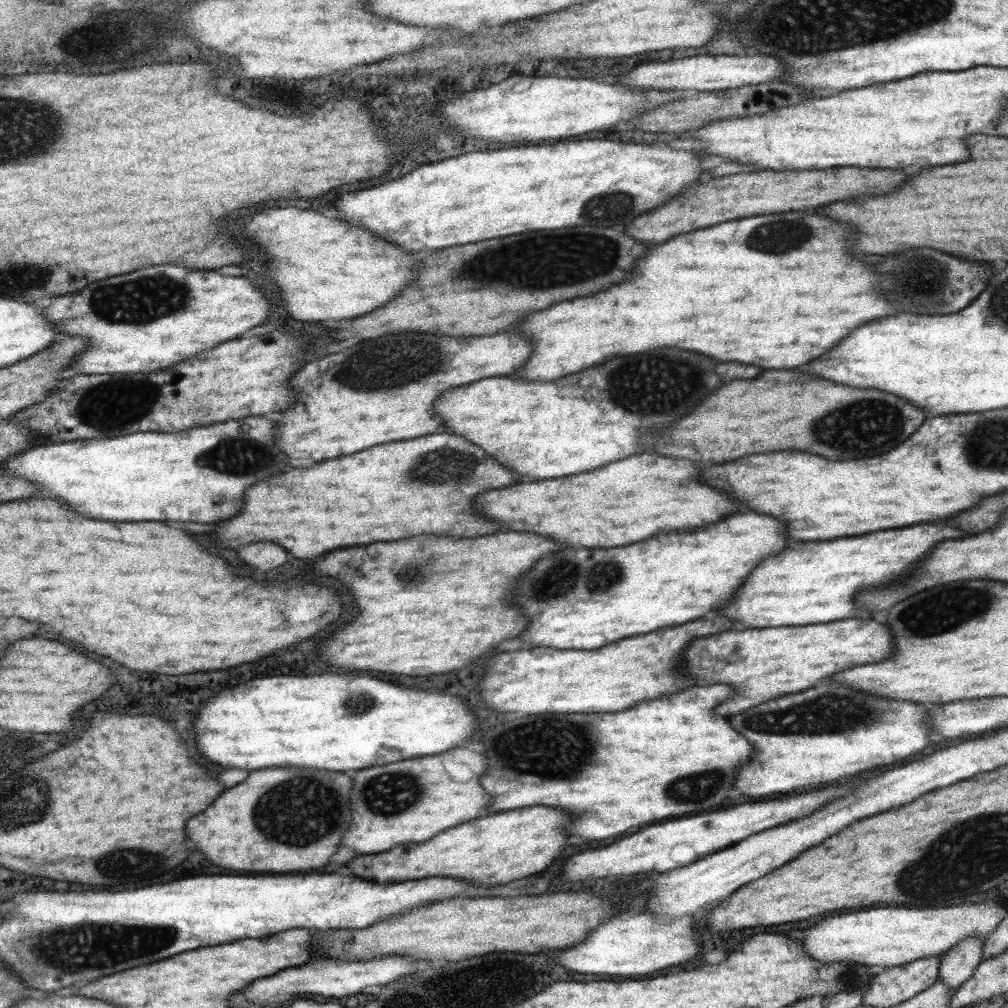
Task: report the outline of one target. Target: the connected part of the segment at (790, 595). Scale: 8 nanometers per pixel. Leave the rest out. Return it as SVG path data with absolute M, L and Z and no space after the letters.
M919 524L909 528L897 528L889 532L873 532L869 536L851 536L841 540L827 540L827 542L797 542L793 544L793 550L787 548L777 556L765 560L765 564L755 568L749 574L749 580L741 584L741 588L735 592L731 604L721 612L721 616L727 616L743 626L751 628L777 628L777 626L805 626L805 624L825 624L831 620L843 620L855 616L855 604L853 596L857 590L863 588L875 588L883 586L893 580L903 578L903 572L909 572L919 564L919 558L923 558L937 542L941 540L961 540L963 532L953 526L935 526L935 524Z

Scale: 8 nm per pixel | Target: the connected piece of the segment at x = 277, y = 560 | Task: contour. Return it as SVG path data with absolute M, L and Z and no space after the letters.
M257 542L257 544L249 544L243 550L237 552L239 560L243 560L247 566L259 570L259 572L267 572L283 562L287 562L287 552L273 544L273 542Z

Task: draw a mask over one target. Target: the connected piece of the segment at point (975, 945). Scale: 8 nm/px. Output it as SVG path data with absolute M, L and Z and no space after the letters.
M965 936L941 956L939 979L943 986L956 991L965 980L971 978L983 958L984 941L975 936Z

